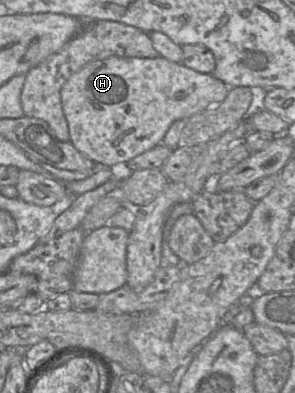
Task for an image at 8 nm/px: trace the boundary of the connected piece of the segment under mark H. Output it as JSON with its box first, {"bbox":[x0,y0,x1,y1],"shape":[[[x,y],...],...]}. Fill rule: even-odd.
{"bbox":[61,56,233,169],"shape":[[[112,56],[93,61],[74,73],[61,89],[61,103],[72,145],[95,163],[119,166],[120,169],[131,159],[160,144],[175,121],[186,120],[221,103],[226,98],[229,88],[233,86],[226,85],[212,74],[197,72],[182,63],[174,63],[161,56],[156,58]]]}

